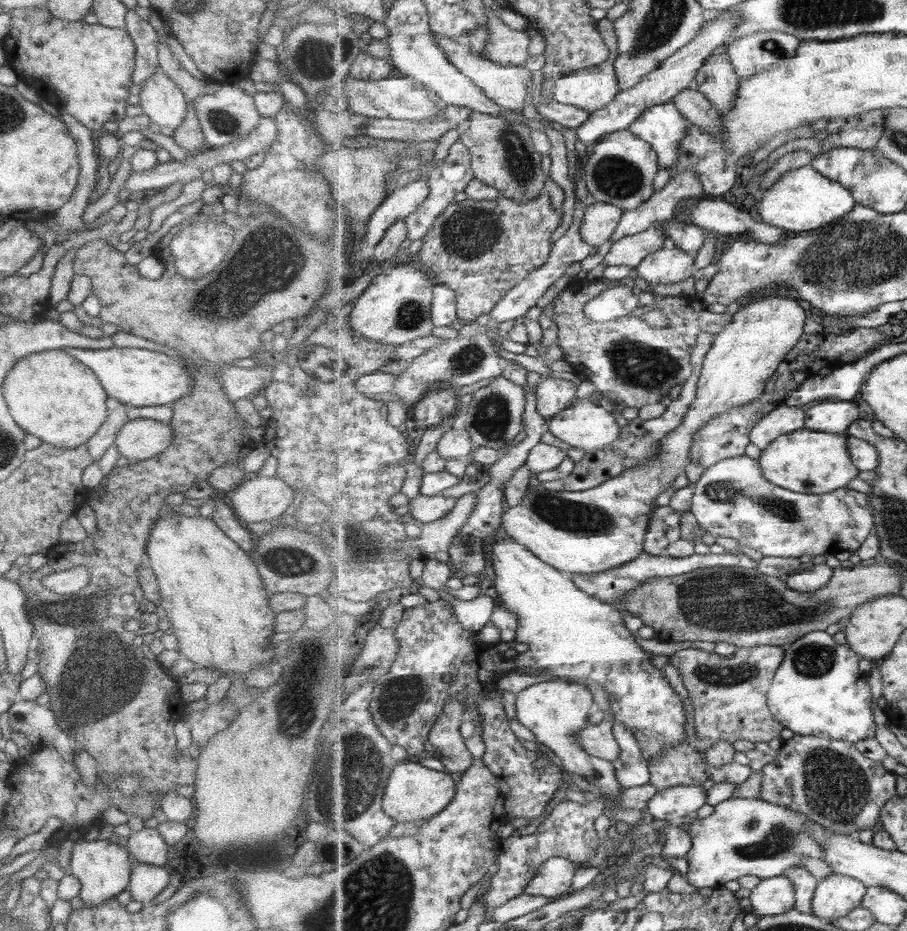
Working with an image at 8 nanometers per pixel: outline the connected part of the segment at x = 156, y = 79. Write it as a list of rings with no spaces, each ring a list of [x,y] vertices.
[[[161,70],[143,81],[138,105],[151,124],[175,130],[184,121],[187,104],[179,88]]]

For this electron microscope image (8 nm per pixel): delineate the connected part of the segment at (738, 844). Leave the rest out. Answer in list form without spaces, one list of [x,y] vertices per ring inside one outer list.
[[[730,798],[725,800],[721,804],[714,807],[714,812],[705,818],[697,818],[692,820],[692,825],[690,826],[692,834],[692,847],[687,854],[687,862],[689,864],[689,869],[687,871],[688,879],[693,886],[699,888],[711,888],[711,889],[721,889],[729,880],[737,880],[737,878],[743,878],[743,876],[756,876],[762,879],[775,878],[786,874],[787,870],[793,868],[794,866],[803,867],[804,858],[824,858],[824,846],[820,843],[819,839],[812,836],[811,828],[812,824],[816,824],[816,820],[813,820],[809,815],[805,813],[787,808],[787,806],[781,806],[761,798]]]

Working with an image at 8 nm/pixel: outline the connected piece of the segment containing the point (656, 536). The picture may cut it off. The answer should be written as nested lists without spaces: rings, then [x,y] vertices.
[[[670,505],[656,507],[652,514],[645,551],[653,556],[664,556],[667,548],[681,540],[681,513]]]

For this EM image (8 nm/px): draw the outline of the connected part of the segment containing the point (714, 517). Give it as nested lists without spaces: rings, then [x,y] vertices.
[[[749,456],[729,458],[715,466],[706,469],[695,483],[691,512],[699,526],[715,537],[734,538],[741,546],[759,550],[764,556],[777,558],[799,558],[834,554],[847,550],[851,554],[861,548],[875,528],[874,507],[871,506],[867,494],[843,488],[828,494],[802,494],[798,491],[787,490],[786,487],[775,486],[766,478],[758,460]]]

